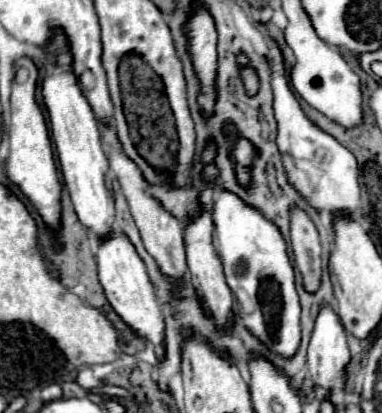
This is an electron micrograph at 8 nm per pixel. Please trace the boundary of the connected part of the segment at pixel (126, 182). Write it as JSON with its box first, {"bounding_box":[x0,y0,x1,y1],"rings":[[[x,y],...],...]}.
{"bounding_box":[102,124,188,282],"rings":[[[108,124],[108,126],[102,128],[102,138],[112,148],[112,152],[110,152],[110,170],[112,170],[112,174],[122,184],[122,192],[124,192],[128,204],[130,204],[130,212],[132,212],[132,216],[136,220],[136,226],[140,230],[142,242],[146,246],[146,252],[156,260],[158,270],[164,276],[168,276],[172,282],[180,282],[188,274],[186,248],[184,248],[184,238],[182,238],[182,226],[152,196],[148,196],[144,192],[142,172],[138,172],[138,168],[134,168],[134,164],[130,164],[130,160],[126,160],[126,154],[122,152],[122,146],[118,144],[118,138],[116,138],[116,132],[114,132],[112,124]]]}

